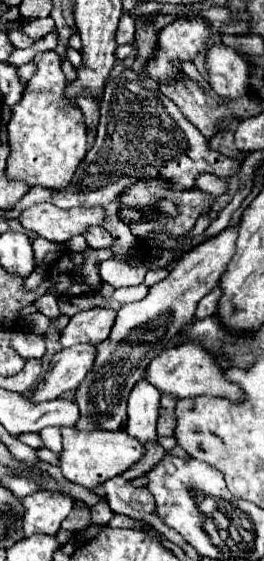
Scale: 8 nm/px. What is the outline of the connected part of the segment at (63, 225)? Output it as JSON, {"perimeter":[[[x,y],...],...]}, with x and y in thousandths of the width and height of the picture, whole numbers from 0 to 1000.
{"perimeter":[[[144,362],[76,383],[76,401],[129,412],[205,433],[242,433],[280,419],[311,419],[341,401],[386,401],[394,380],[379,369],[356,373],[220,373],[189,362]]]}

